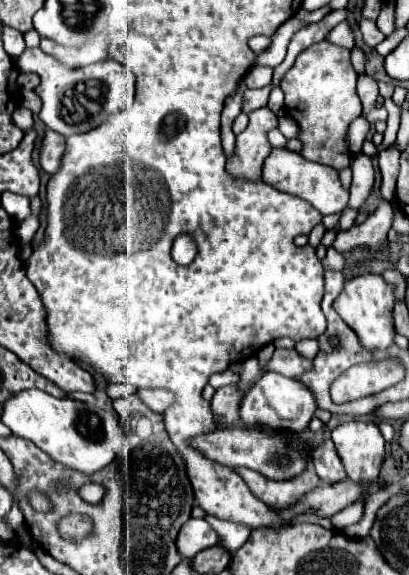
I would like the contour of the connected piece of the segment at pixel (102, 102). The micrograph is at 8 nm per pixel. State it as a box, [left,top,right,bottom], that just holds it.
[17,48,136,136]

